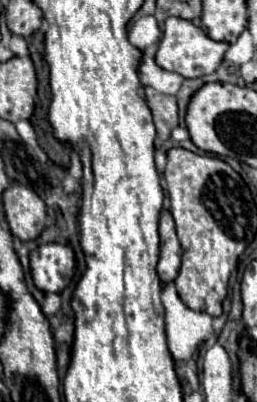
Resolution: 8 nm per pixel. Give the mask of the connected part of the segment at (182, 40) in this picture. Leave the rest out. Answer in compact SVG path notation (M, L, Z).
M171 16L169 20L165 20L165 28L163 28L163 38L159 40L159 50L155 56L155 62L169 70L169 72L177 72L183 78L199 78L205 74L213 74L221 64L223 64L223 56L227 52L229 44L227 42L217 42L211 40L199 26L195 26L191 20L185 18L175 18Z

